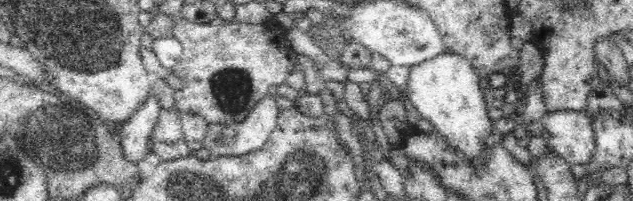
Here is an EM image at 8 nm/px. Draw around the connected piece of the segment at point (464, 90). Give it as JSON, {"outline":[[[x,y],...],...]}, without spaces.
{"outline":[[[443,53],[410,68],[407,93],[416,110],[428,119],[452,148],[464,157],[465,163],[481,165],[479,157],[487,153],[487,137],[493,133],[493,119],[487,115],[487,101],[479,86],[479,74],[463,56]]]}

